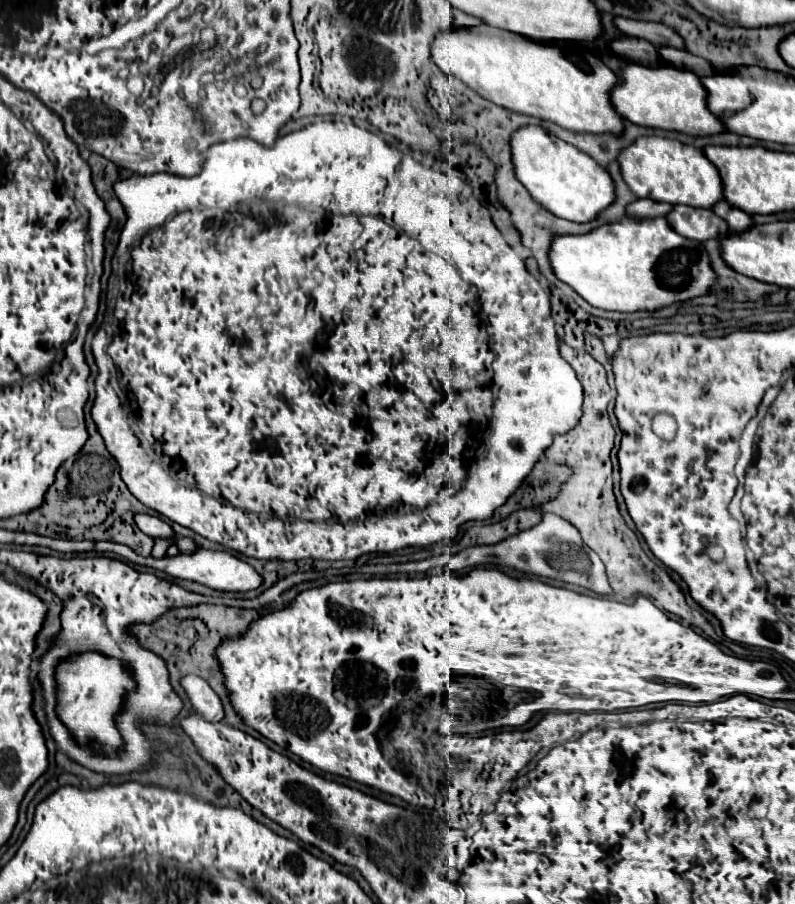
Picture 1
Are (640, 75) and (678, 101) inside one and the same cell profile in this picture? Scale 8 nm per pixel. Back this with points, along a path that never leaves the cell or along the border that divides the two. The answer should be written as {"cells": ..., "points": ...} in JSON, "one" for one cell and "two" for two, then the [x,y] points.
{"cells":"one","points":[[661,93]]}

